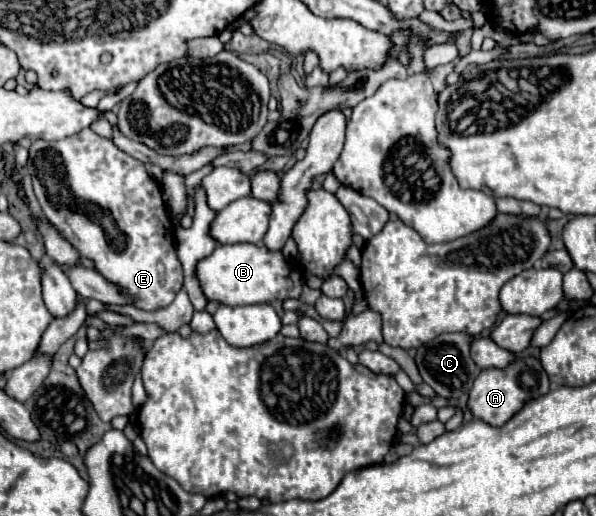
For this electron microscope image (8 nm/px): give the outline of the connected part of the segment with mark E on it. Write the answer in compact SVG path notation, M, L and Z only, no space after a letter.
M84 128L62 140L36 140L30 146L26 168L48 222L78 250L80 258L90 258L98 274L102 274L122 294L128 294L136 308L158 310L166 308L176 298L184 274L172 242L172 220L158 182L144 170L142 162L116 148L110 140L94 134L90 128Z

